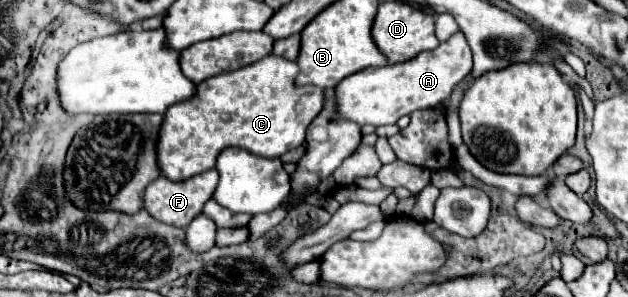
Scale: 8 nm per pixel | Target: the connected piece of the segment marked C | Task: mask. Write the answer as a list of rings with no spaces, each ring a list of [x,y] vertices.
[[[265,56],[263,60],[255,62],[253,66],[245,66],[235,72],[225,72],[215,78],[203,80],[197,84],[195,94],[189,100],[173,104],[163,118],[157,138],[157,164],[165,178],[181,182],[203,174],[215,166],[215,158],[225,148],[243,148],[263,158],[279,158],[287,150],[297,148],[305,142],[305,130],[311,120],[317,116],[323,104],[323,90],[313,86],[295,86],[295,76],[299,68],[295,62],[285,62],[279,56]]]

